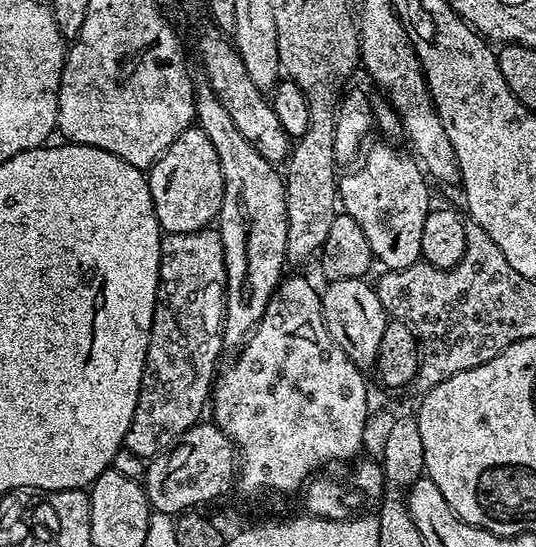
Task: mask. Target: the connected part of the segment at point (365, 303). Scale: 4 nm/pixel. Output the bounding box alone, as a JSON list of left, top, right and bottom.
[321,279,388,370]

